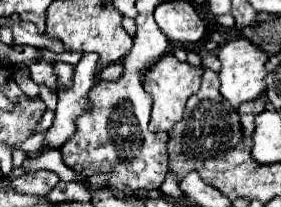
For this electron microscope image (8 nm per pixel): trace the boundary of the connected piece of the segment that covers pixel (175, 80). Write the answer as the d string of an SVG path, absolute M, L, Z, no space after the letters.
M173 54L161 56L161 60L157 60L157 64L153 64L153 68L149 68L149 72L143 76L143 88L153 96L153 112L151 112L149 130L167 132L175 122L179 122L183 118L185 102L191 94L195 94L199 90L201 76L203 76L201 66L195 68L195 66L189 66L187 62L179 62Z

